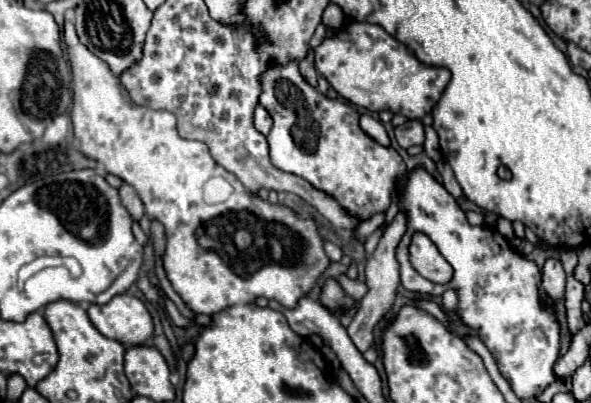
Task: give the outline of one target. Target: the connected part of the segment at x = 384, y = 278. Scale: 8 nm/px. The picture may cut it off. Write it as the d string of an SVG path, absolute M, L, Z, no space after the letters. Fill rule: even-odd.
M398 212L396 218L392 220L392 224L386 228L378 248L374 250L374 254L368 258L368 264L366 264L366 284L368 284L368 294L360 300L360 310L356 312L356 316L352 318L350 326L346 328L348 330L348 336L350 340L354 342L354 346L360 350L360 352L366 352L370 346L372 346L372 328L374 324L390 310L392 302L394 302L394 296L396 296L396 288L400 284L400 276L398 276L398 260L396 260L396 248L402 240L402 236L406 234L406 226L408 226L408 218L404 212Z

